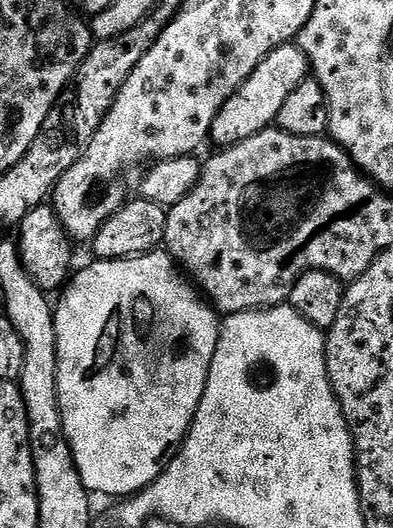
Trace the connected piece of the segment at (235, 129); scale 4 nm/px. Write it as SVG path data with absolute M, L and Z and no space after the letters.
M286 43L269 53L261 65L257 65L255 72L248 77L245 85L225 101L221 113L211 126L210 142L216 143L216 148L232 147L257 133L268 130L275 123L277 113L281 113L281 105L285 105L289 93L301 85L301 81L309 78L309 68L305 53L295 43Z

